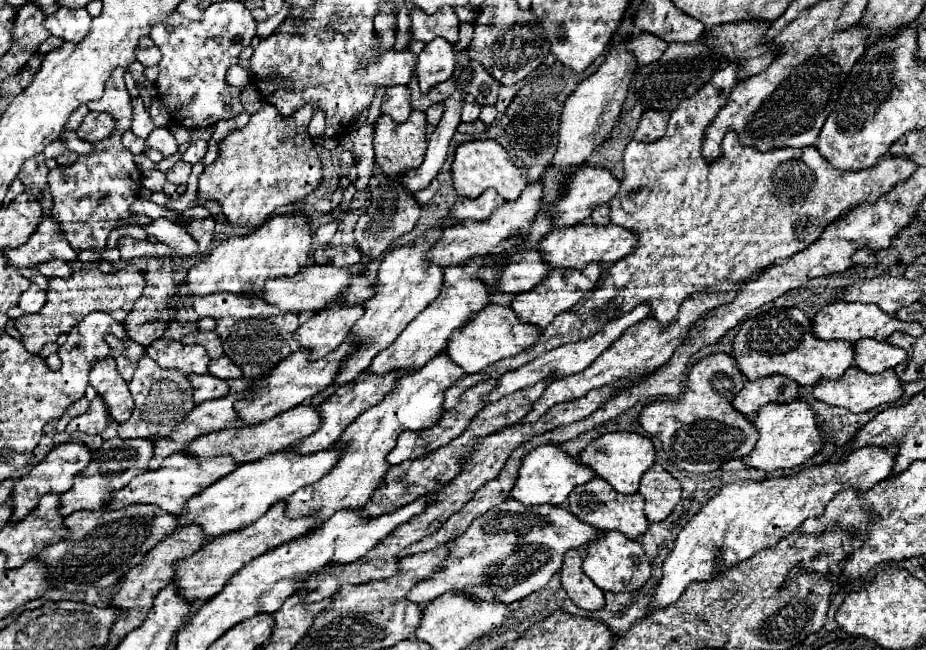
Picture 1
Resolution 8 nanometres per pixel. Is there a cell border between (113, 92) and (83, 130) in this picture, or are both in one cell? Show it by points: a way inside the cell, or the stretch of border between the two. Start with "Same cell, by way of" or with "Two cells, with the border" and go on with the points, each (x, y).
Two cells, with the border (89, 111), (107, 113), (109, 114), (109, 116), (111, 116), (115, 123), (115, 125), (113, 126), (113, 132), (109, 134), (109, 137), (99, 142)

